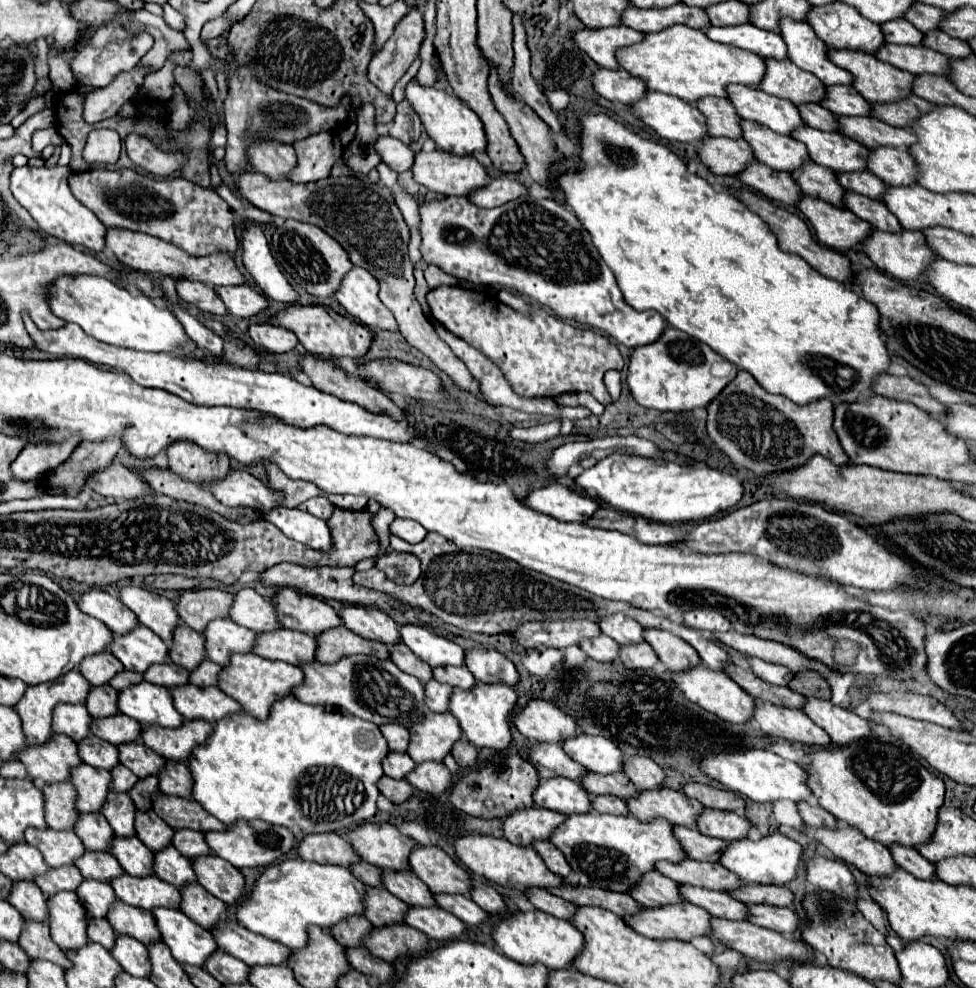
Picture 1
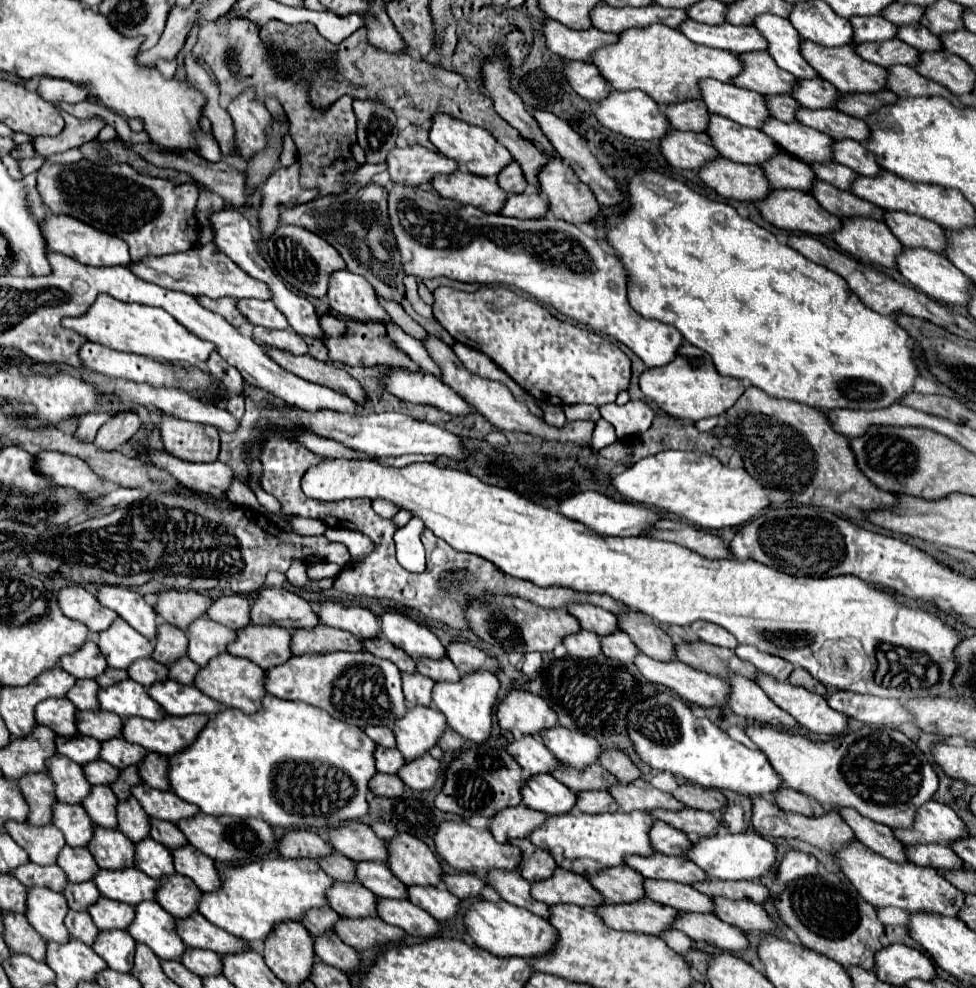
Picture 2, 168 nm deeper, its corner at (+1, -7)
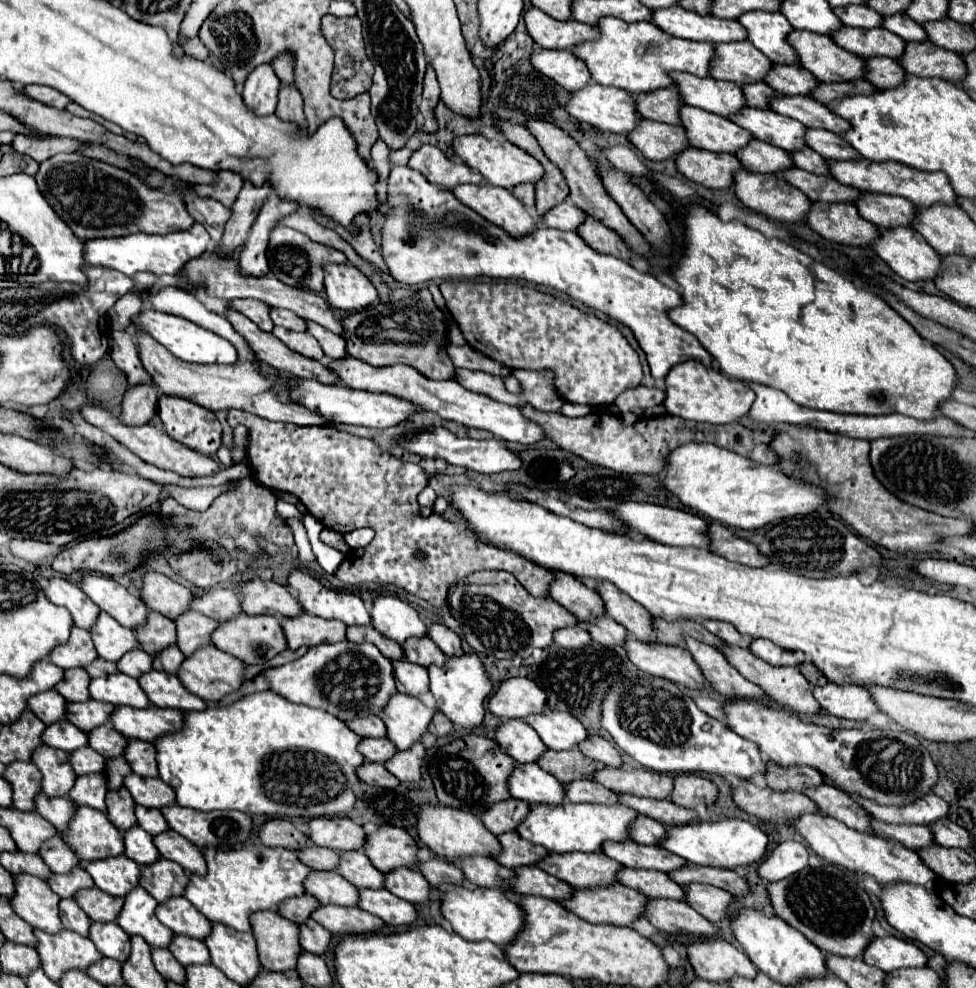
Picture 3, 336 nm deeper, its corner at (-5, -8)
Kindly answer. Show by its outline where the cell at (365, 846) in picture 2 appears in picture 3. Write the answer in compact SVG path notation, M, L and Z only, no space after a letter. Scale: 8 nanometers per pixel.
M346 816L314 818L310 822L308 836L312 844L332 848L338 852L350 852L350 850L362 852L366 844L364 828Z

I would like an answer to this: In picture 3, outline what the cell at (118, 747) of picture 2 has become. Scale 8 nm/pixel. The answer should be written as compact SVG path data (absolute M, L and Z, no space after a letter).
M110 724L90 732L90 748L94 748L106 760L122 756L126 746L128 746L128 740L114 726L110 726Z

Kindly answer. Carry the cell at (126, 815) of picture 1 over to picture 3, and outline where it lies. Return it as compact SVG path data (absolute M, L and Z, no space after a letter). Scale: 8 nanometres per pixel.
M104 774L94 776L78 776L74 788L70 790L68 798L78 806L90 806L94 810L106 812L106 778Z

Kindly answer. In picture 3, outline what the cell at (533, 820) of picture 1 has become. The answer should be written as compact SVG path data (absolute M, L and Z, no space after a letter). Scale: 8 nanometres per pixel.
M504 800L502 804L496 804L494 808L486 810L482 814L482 822L486 824L486 828L494 834L500 836L504 832L512 832L518 828L518 824L530 814L530 804L526 804L524 800Z

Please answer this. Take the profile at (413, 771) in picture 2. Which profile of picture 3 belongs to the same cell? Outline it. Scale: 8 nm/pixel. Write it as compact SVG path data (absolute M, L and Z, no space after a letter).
M418 742L410 752L396 752L394 760L386 762L386 770L400 782L418 782L422 778L422 764L426 760L426 748Z

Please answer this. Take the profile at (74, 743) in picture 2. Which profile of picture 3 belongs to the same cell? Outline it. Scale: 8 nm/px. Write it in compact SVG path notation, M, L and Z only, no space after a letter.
M64 720L54 726L48 726L46 732L42 734L42 740L44 740L44 744L48 744L52 748L60 748L68 754L78 748L88 746L88 734L74 728L74 724L64 722Z

